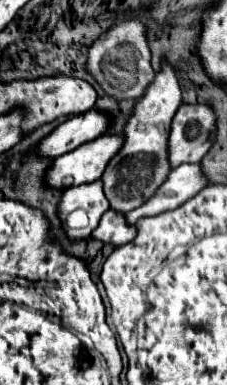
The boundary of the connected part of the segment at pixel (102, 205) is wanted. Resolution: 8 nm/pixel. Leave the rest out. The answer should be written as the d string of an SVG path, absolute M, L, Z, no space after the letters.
M93 181L87 185L77 185L71 189L65 189L59 203L57 203L57 215L61 219L61 223L65 223L67 215L77 209L83 207L89 213L89 225L85 229L67 229L67 239L69 241L81 241L87 239L93 229L97 227L101 215L109 209L109 201L105 199L101 181Z

